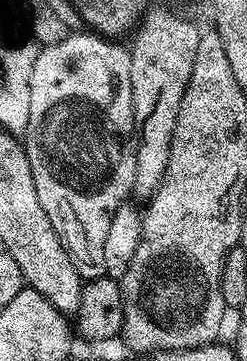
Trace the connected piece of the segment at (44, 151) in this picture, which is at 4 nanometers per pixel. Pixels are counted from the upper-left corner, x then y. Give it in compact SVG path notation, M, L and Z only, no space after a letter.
M80 29L58 41L58 45L40 47L30 69L30 117L22 132L24 156L30 161L38 205L42 205L74 269L78 269L84 281L105 278L104 247L110 221L114 221L114 213L133 194L138 124L132 108L130 51L127 46L119 45L111 38Z

